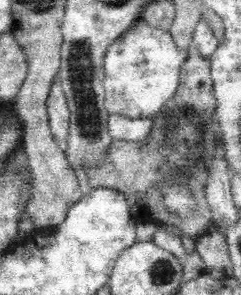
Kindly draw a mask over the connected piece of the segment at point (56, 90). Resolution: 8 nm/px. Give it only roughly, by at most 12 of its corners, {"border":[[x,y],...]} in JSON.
{"border":[[57,76],[47,99],[54,139],[65,150],[70,108]]}

